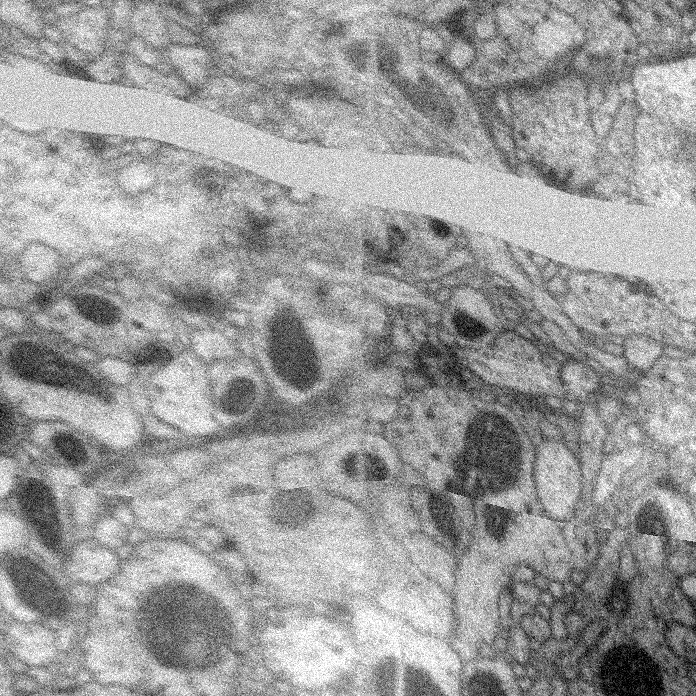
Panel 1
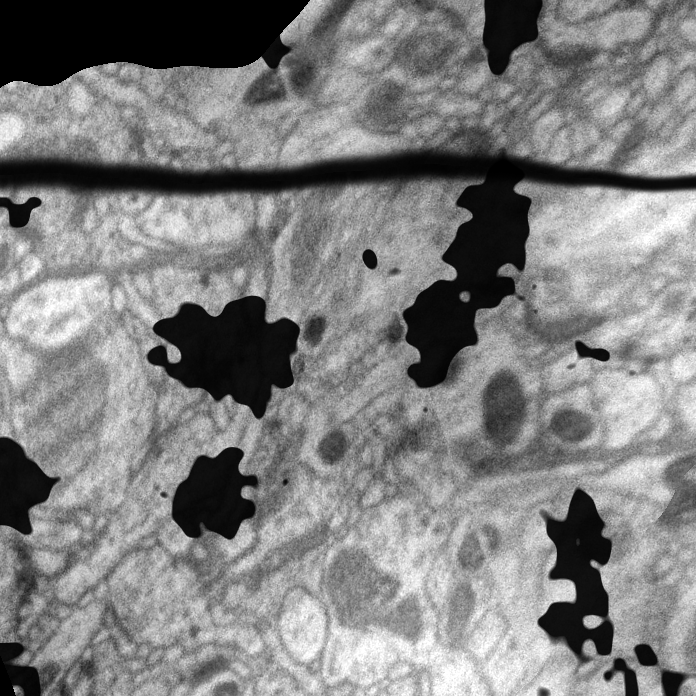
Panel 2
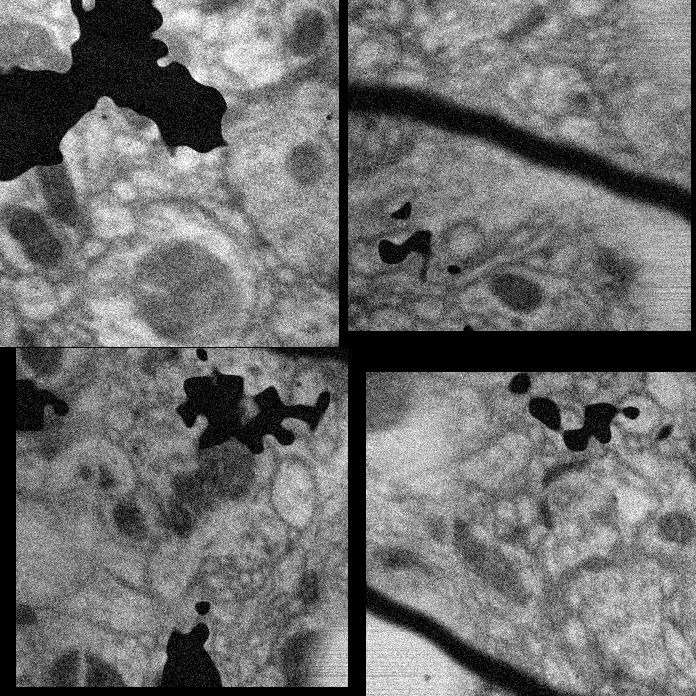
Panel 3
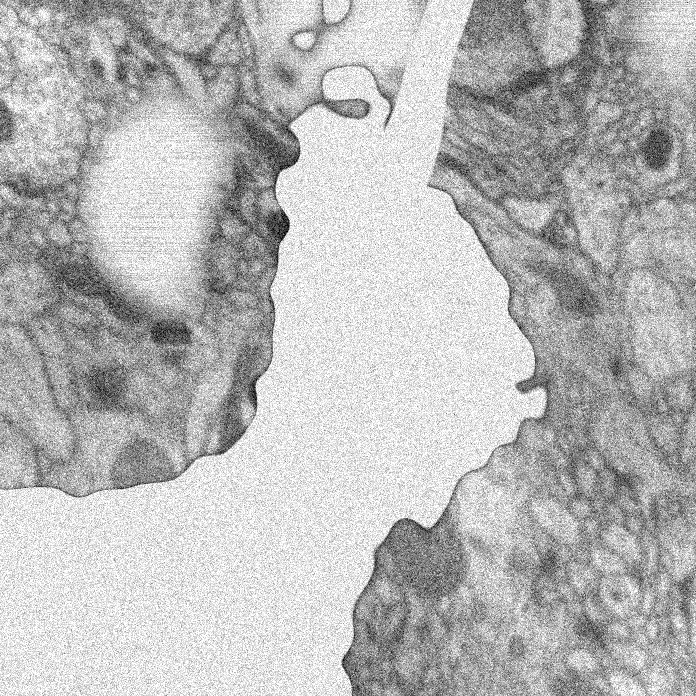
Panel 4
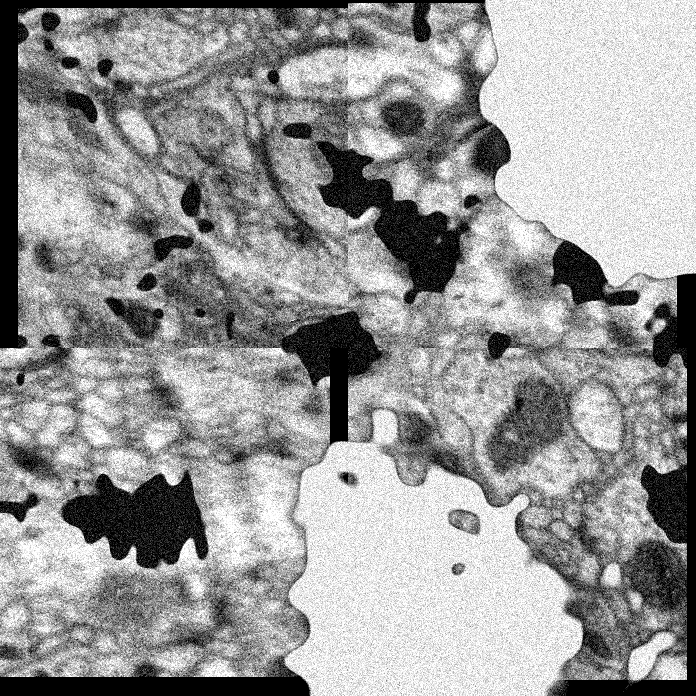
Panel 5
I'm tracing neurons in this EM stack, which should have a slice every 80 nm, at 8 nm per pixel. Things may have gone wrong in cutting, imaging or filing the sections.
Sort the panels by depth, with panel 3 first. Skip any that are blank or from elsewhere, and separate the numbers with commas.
3, 1, 2, 5, 4

